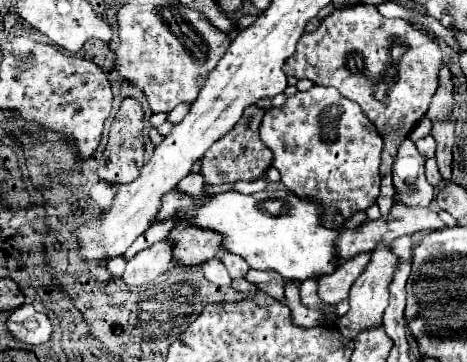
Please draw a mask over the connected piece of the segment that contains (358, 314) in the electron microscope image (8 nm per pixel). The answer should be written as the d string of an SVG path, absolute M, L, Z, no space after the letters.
M378 244L378 248L372 252L372 260L368 262L366 270L360 274L360 278L350 288L350 312L346 316L338 318L338 322L336 322L340 332L348 340L354 340L356 334L366 328L374 328L374 326L382 324L382 314L388 306L390 284L394 280L396 266L398 266L398 256L392 252L392 248L388 244Z

